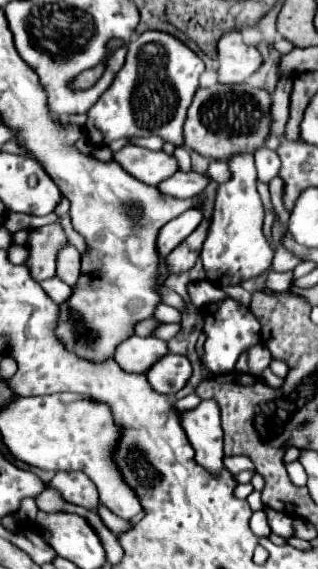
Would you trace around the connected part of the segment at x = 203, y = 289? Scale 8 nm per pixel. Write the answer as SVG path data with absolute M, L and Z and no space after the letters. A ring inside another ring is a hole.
M199 280L199 282L189 284L189 298L197 308L203 308L203 306L207 306L211 302L219 302L227 296L221 288L213 286L209 280Z

